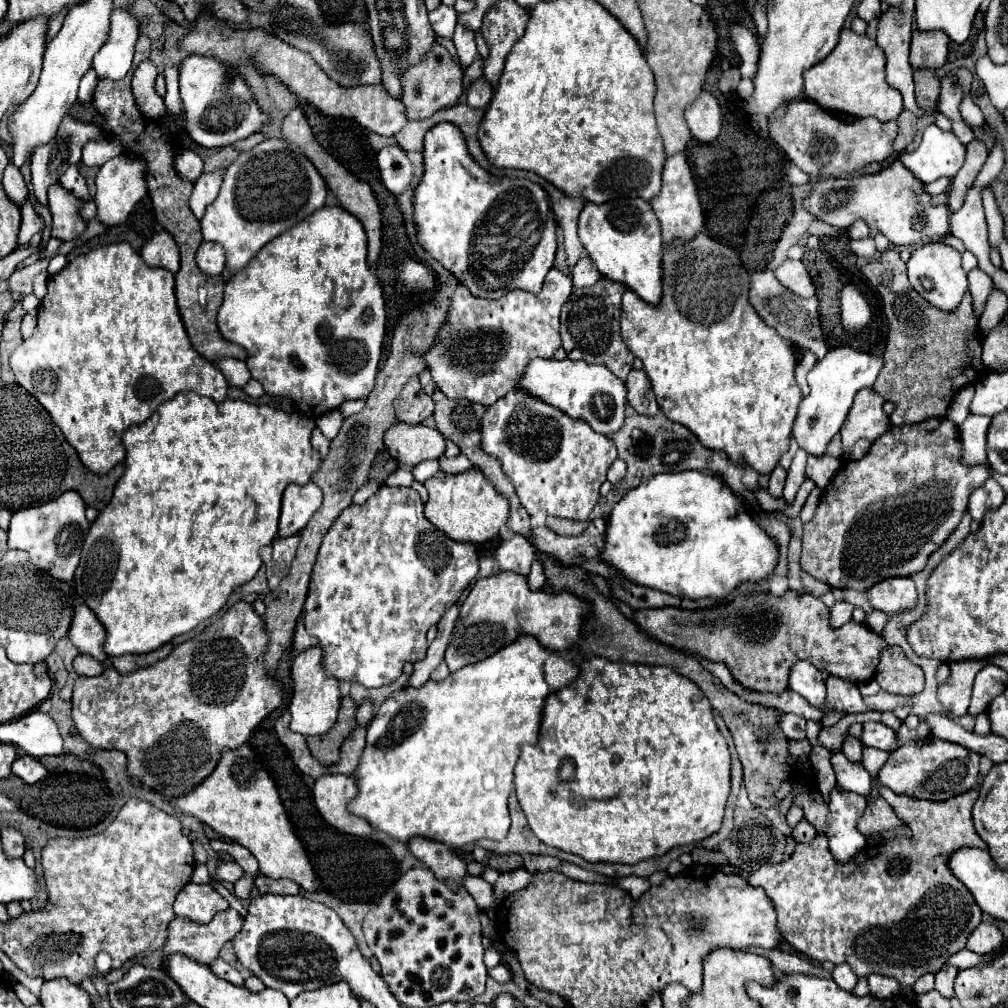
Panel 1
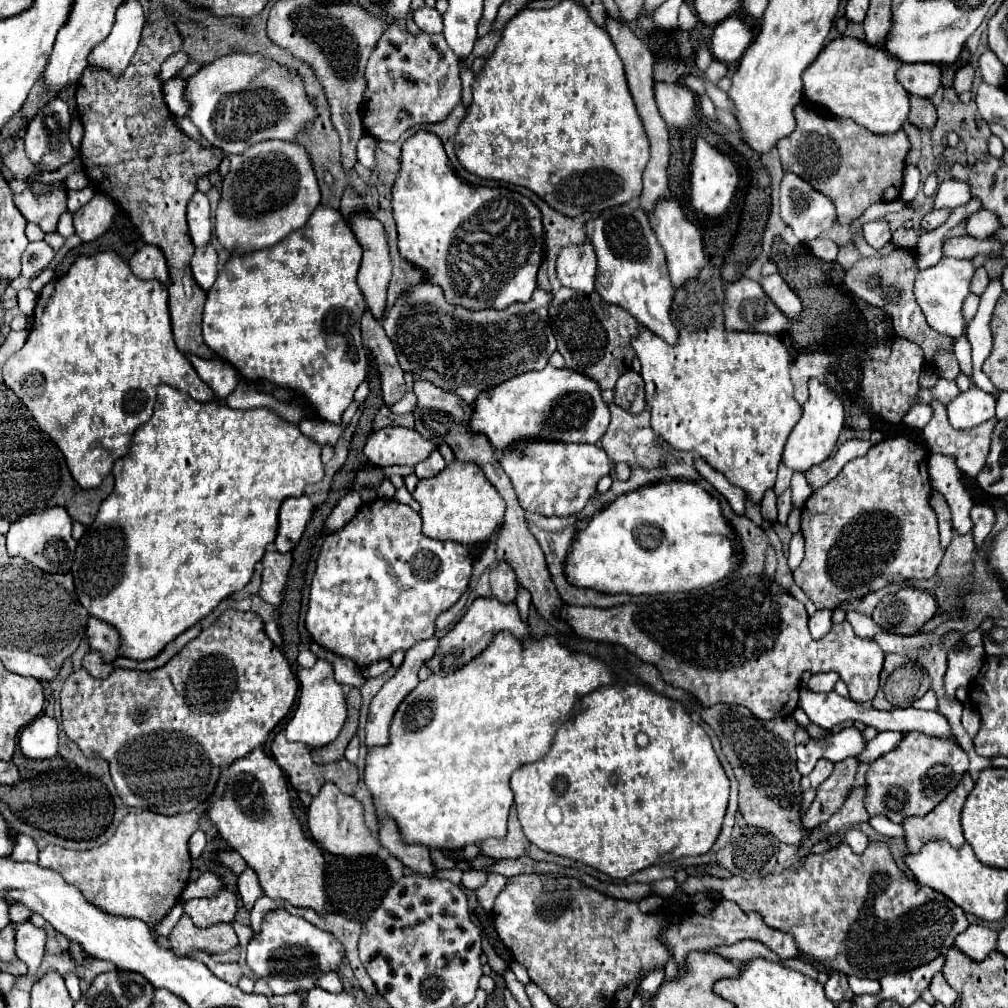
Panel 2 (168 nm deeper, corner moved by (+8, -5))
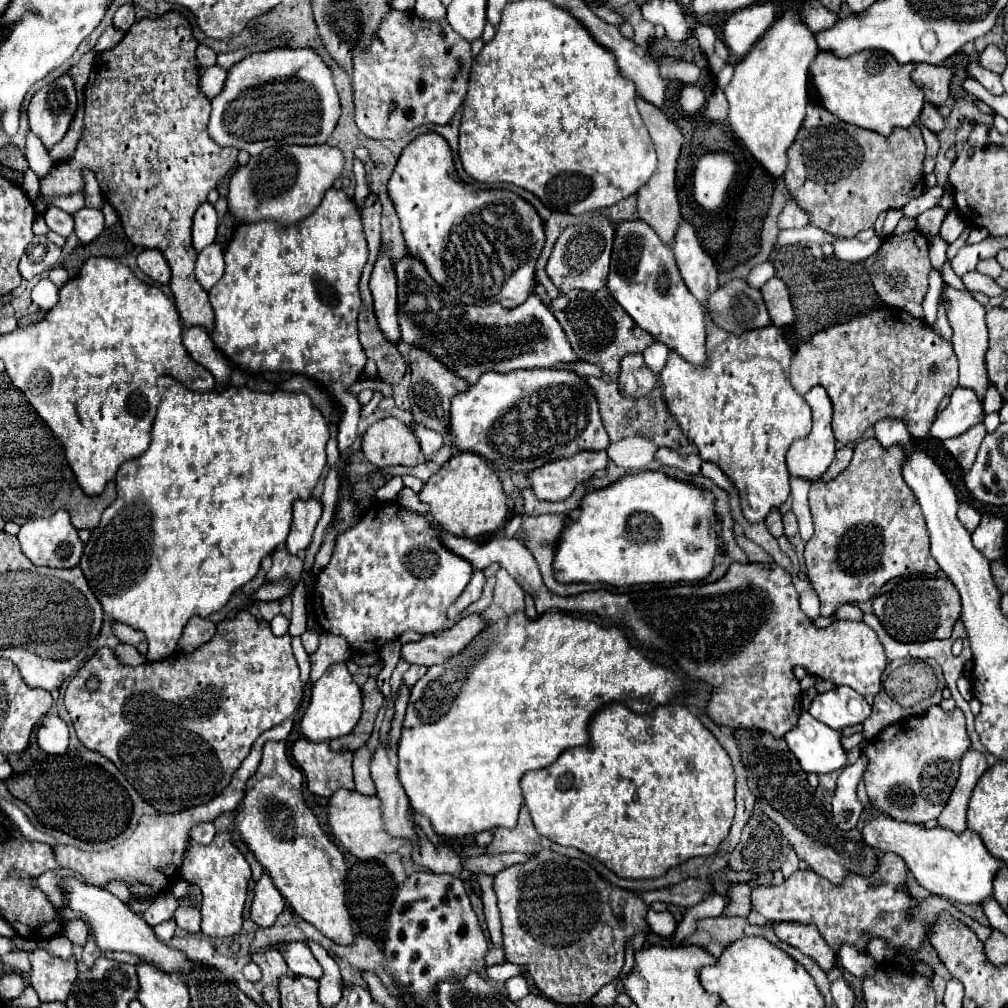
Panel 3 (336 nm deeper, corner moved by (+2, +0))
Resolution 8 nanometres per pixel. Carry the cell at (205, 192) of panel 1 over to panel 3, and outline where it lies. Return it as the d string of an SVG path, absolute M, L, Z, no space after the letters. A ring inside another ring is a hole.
M204 201L196 213L194 213L194 225L192 225L192 243L196 251L202 251L204 247L214 243L216 237L216 229L218 229L218 217L216 217L216 209L212 203Z

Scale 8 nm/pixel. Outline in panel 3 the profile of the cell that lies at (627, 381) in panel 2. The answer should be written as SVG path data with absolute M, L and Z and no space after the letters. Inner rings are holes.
M640 353L626 355L622 359L622 371L618 377L618 389L624 397L646 397L656 387L656 375L646 367Z

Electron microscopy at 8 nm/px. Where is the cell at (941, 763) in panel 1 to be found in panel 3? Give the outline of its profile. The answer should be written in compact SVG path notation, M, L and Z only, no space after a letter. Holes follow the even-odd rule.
M932 707L922 717L908 717L890 725L866 745L870 765L864 781L870 805L898 821L926 823L936 819L958 781L960 761L968 747L970 739L960 709L946 713L940 707Z

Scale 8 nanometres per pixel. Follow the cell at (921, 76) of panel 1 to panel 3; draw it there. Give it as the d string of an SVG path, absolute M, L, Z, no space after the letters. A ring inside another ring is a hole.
M930 103L924 105L924 109L922 109L922 113L920 113L920 121L922 121L922 125L926 125L932 133L940 133L940 131L944 129L944 117L942 117L942 113L938 111L938 107L934 107L934 105L930 105Z

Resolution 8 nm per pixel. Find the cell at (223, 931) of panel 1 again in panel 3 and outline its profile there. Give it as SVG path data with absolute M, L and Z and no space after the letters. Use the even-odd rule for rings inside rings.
M180 905L174 913L176 925L188 933L200 933L200 919L198 919L198 909L190 905Z

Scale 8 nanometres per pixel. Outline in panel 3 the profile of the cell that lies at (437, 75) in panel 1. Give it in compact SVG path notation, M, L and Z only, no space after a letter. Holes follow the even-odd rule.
M412 11L390 13L374 33L370 51L354 51L354 105L356 125L370 139L396 141L424 123L446 125L462 107L468 93L468 77L472 67L470 43L452 31L448 21L422 21Z

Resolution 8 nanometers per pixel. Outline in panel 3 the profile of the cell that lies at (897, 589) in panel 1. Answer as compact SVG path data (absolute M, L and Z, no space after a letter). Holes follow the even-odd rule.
M914 577L908 585L902 583L894 587L892 593L882 593L874 599L874 613L880 619L888 635L898 641L928 641L928 639L948 639L950 631L960 617L960 595L950 579L938 577Z

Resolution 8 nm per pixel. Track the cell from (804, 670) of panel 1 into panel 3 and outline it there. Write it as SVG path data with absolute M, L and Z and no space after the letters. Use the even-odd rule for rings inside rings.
M836 687L820 693L810 703L808 711L814 719L838 731L848 725L858 725L872 715L872 707L866 703L866 699L850 687Z

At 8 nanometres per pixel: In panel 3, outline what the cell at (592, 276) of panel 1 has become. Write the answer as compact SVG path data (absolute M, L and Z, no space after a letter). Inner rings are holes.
M604 215L592 217L592 219L584 221L582 225L568 227L554 245L554 251L546 265L546 273L550 275L550 279L562 293L566 293L570 289L598 291L606 285L612 241L614 241L614 225Z

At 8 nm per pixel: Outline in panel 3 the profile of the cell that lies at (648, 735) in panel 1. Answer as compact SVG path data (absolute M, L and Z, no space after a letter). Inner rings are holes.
M608 703L606 707L598 709L592 715L592 719L588 723L588 735L590 735L590 739L586 745L566 749L552 765L538 769L538 771L530 771L520 781L524 799L526 799L526 807L530 811L534 827L538 829L538 833L542 837L548 837L550 841L554 841L558 845L580 849L582 853L604 863L610 871L614 871L618 877L624 877L624 879L660 877L670 867L680 865L690 857L716 853L718 845L728 837L730 823L734 817L734 771L732 771L732 763L730 763L728 753L720 747L716 737L698 721L696 715L682 704L658 705L650 713L638 715L638 713L630 713L630 709L626 709L626 705L622 705L622 703Z

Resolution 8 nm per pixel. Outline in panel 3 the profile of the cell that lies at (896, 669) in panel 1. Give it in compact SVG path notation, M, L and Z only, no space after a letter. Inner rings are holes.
M880 691L874 697L872 715L862 723L864 725L864 737L866 737L866 741L872 741L886 727L894 725L894 721L900 721L902 717L910 717L910 715L914 715L912 707L906 709L900 703L896 703L886 691Z

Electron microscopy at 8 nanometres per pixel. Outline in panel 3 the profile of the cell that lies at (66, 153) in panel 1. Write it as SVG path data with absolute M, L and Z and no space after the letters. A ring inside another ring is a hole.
M62 75L34 93L28 107L30 131L38 135L42 145L50 151L66 135L74 111L74 81L68 75Z

